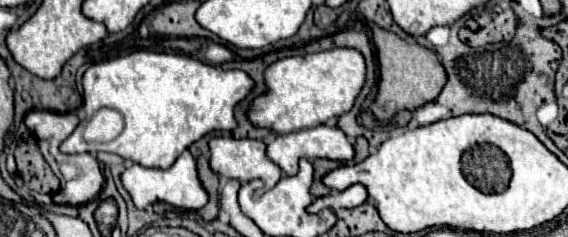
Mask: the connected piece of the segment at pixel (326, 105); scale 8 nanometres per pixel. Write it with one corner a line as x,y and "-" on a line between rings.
329,48
305,56
289,56
265,68
267,94
257,96
249,120
281,134
325,124
349,112
365,84
365,58
357,48

